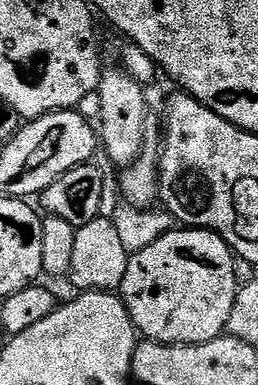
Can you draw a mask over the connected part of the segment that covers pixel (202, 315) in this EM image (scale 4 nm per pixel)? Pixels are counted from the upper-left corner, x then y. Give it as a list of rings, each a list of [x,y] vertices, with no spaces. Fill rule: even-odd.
[[[177,227],[170,233],[163,235],[162,238],[156,239],[151,246],[144,247],[139,253],[129,254],[127,270],[124,272],[124,279],[120,288],[120,296],[135,329],[145,340],[159,341],[162,345],[199,345],[223,336],[227,332],[226,324],[229,321],[229,315],[232,314],[233,304],[236,303],[240,288],[240,279],[236,275],[236,267],[234,266],[235,260],[234,250],[220,234],[212,232],[211,229],[192,229],[189,227]]]

